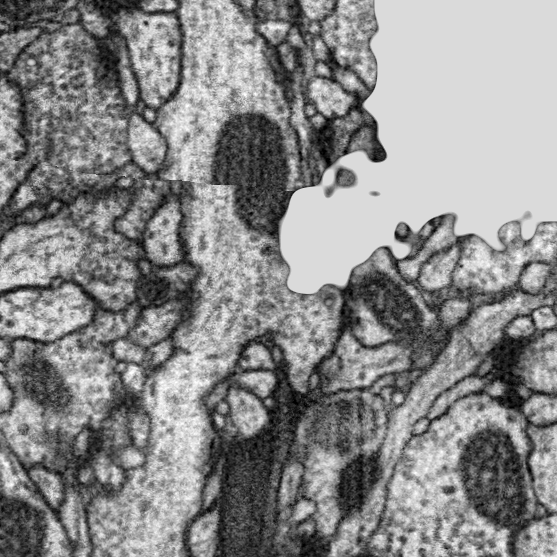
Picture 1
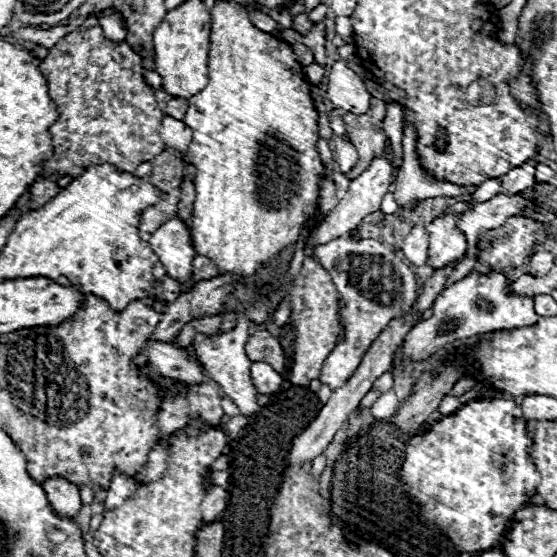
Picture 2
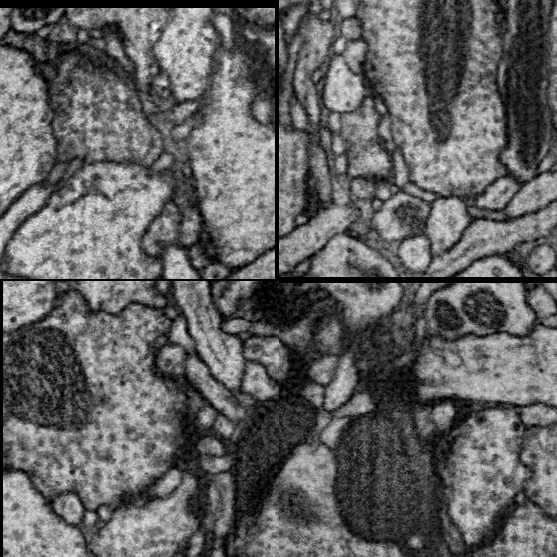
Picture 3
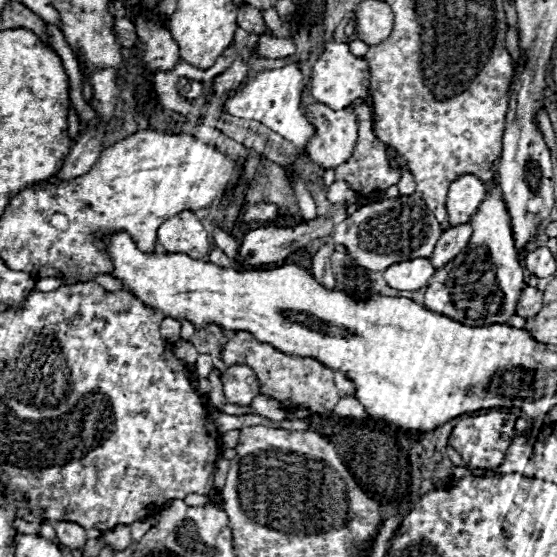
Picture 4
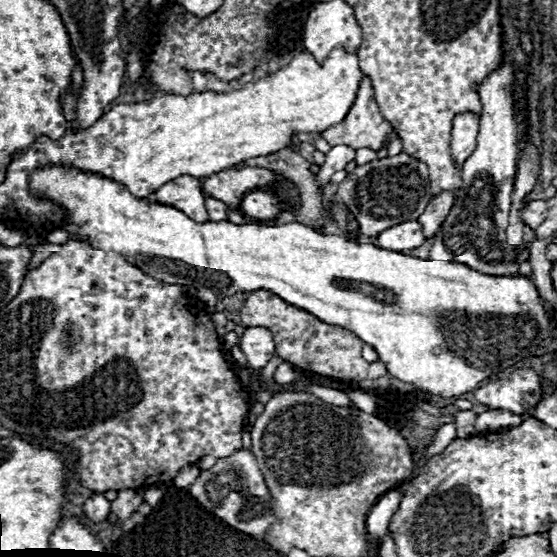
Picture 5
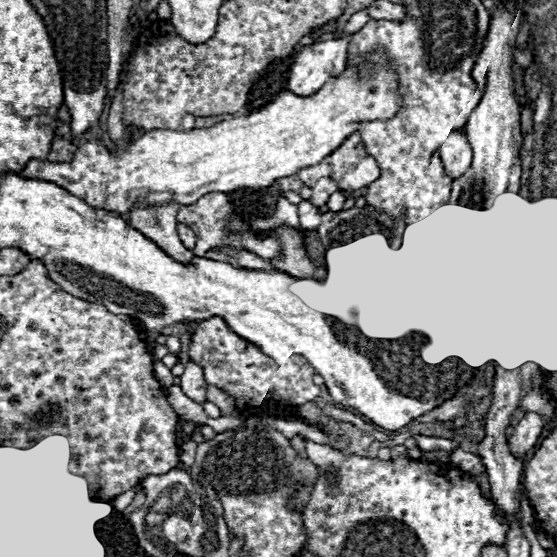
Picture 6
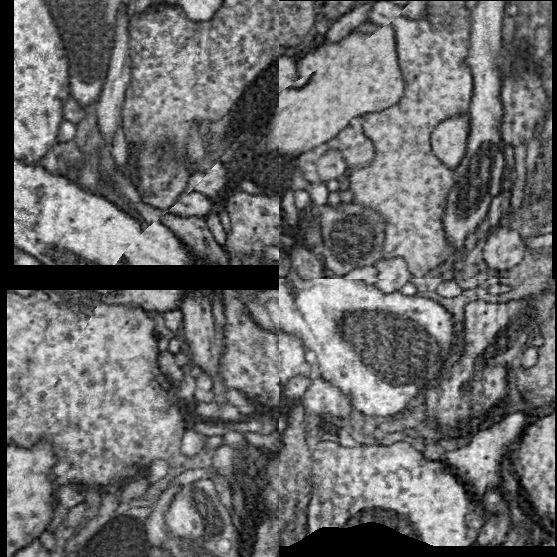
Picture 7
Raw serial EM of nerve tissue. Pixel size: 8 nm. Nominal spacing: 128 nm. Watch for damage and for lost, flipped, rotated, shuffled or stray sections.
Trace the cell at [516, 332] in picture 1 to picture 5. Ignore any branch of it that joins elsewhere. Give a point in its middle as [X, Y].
[472, 239]

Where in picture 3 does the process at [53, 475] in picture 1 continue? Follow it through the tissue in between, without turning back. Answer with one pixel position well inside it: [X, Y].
[68, 506]

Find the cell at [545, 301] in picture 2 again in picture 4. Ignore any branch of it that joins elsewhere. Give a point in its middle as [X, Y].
[531, 302]

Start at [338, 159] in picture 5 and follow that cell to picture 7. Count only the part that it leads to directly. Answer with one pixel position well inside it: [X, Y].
[331, 167]

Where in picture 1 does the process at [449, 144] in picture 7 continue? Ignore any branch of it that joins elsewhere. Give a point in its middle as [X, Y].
[436, 273]

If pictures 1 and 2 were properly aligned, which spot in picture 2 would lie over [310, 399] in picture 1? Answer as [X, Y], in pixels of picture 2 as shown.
[316, 392]

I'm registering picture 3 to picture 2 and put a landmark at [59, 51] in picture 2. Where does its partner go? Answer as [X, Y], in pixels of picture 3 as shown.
[55, 59]

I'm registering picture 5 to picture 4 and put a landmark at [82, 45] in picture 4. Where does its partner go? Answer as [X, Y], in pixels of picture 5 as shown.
[75, 6]

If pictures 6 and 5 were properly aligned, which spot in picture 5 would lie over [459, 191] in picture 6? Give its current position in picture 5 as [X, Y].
[473, 159]

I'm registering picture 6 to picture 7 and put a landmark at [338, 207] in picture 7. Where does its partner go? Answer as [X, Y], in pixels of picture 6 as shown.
[339, 221]

